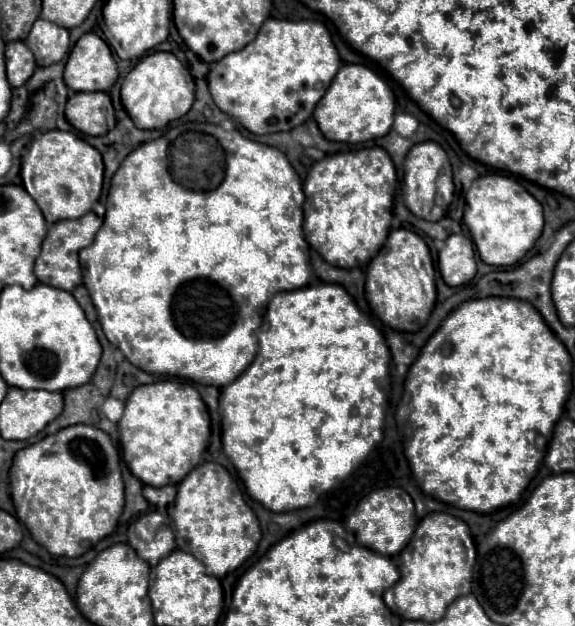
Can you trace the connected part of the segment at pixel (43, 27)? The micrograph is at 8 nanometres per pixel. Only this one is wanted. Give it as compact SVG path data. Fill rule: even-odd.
M43 18L35 20L29 36L25 38L27 48L31 48L37 66L57 64L69 50L69 32Z

